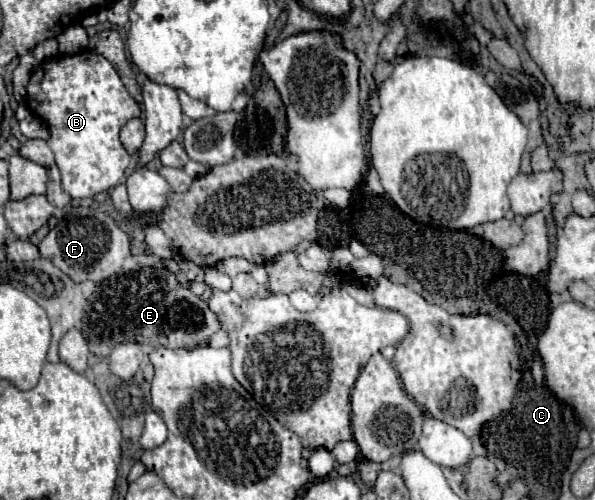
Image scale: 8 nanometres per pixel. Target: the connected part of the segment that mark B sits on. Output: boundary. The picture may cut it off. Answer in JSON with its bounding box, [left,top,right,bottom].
[26,50,140,200]

